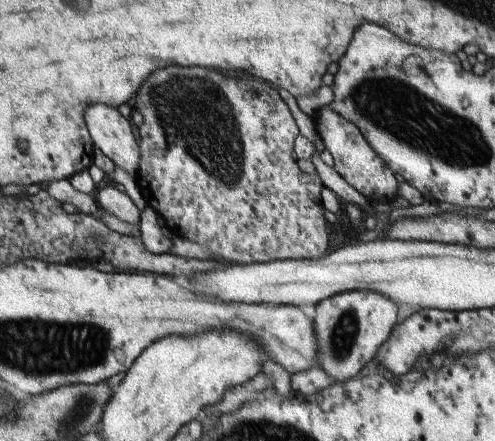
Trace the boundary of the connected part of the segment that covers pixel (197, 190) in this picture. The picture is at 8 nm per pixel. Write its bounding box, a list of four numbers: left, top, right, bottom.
[135,66,327,265]

